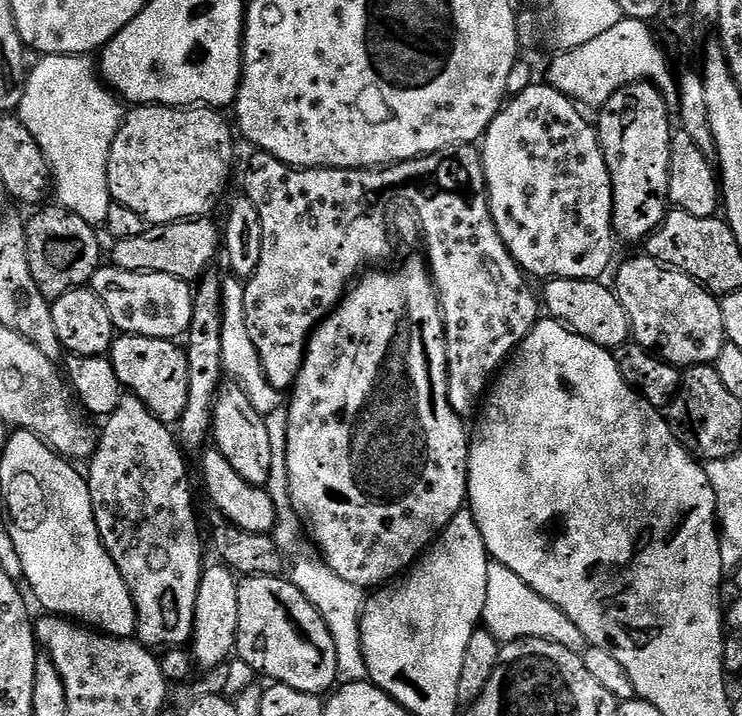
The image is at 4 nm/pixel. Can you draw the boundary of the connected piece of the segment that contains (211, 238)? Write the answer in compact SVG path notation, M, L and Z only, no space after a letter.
M212 218L179 220L173 224L158 224L145 227L138 238L126 238L111 245L111 263L131 272L153 272L170 274L179 280L196 282L209 271L212 259L222 248L222 232Z

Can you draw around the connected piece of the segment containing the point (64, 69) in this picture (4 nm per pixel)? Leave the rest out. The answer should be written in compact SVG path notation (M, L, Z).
M40 56L37 59L37 64L31 65L30 71L27 73L27 80L24 84L25 94L22 96L22 102L18 115L22 123L26 126L26 130L30 130L30 134L34 138L34 142L38 144L42 150L42 154L46 158L50 169L51 179L54 181L54 192L56 188L55 203L66 209L68 212L78 214L78 218L82 218L93 226L103 225L106 214L110 210L110 206L114 203L110 194L110 186L108 185L108 159L110 158L110 146L114 142L114 138L118 134L118 130L124 125L124 117L126 115L125 105L122 103L119 96L104 83L97 65L91 64L91 59L88 56Z

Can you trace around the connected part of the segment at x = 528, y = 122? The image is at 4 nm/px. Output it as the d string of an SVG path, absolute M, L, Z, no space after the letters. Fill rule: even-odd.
M536 82L531 88L522 90L522 94L511 97L501 107L500 112L490 122L490 126L485 130L478 147L482 166L484 167L484 177L488 187L488 209L492 211L494 226L498 226L498 234L506 246L506 250L516 260L516 264L529 277L541 276L541 281L561 280L570 278L571 280L600 280L603 272L612 264L612 240L614 241L614 229L612 227L612 179L610 170L606 166L604 151L600 149L599 131L583 116L581 109L568 96L562 95L558 90L548 87L547 83Z

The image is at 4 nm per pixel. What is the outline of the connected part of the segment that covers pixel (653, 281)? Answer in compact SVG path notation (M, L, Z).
M640 254L618 268L614 291L618 302L622 302L622 310L626 310L631 339L681 370L696 364L715 365L726 342L720 300L685 272L668 268L647 254Z

